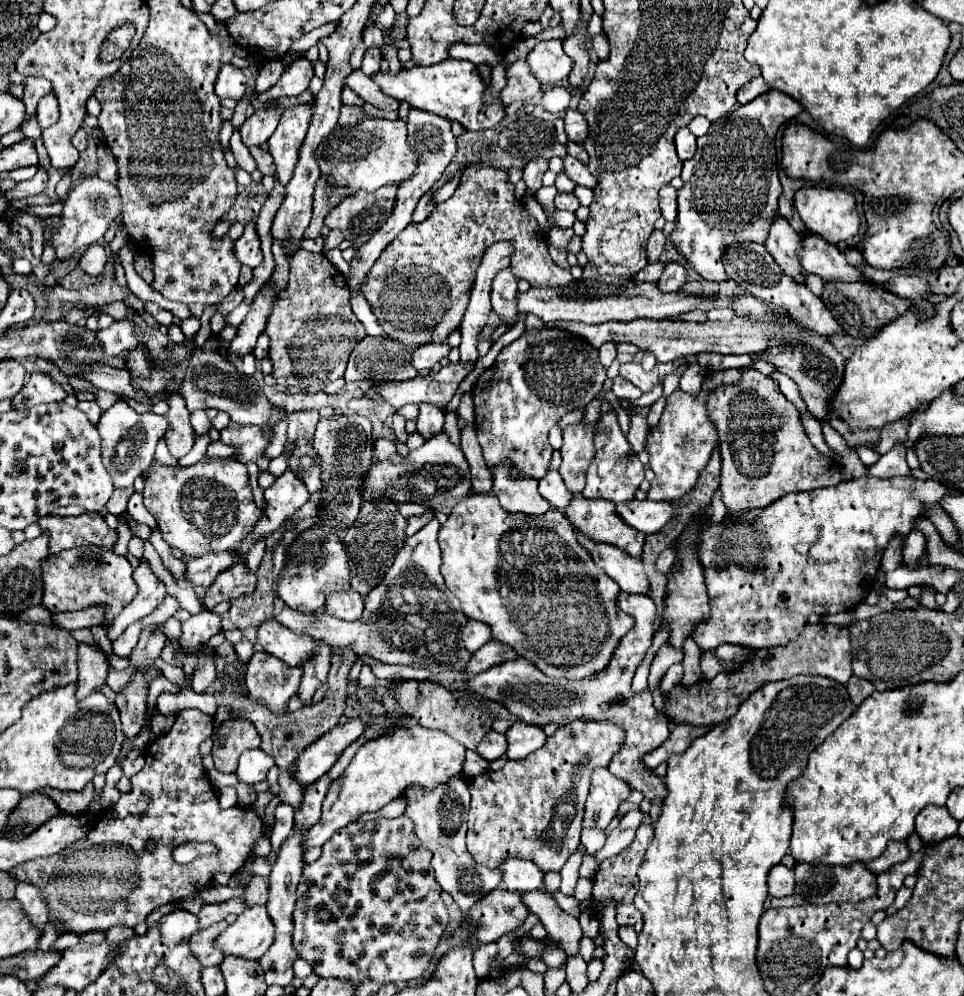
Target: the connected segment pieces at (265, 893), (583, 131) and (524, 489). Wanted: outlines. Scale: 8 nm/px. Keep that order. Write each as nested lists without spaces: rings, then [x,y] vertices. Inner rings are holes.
[[[253,877],[243,897],[247,901],[247,907],[265,905],[267,897],[269,897],[269,879],[267,877]]]
[[[575,109],[565,111],[565,133],[569,141],[575,141],[575,143],[583,143],[587,137],[587,121]]]
[[[499,465],[499,469],[491,469],[495,477],[493,493],[499,497],[501,507],[509,513],[529,513],[529,515],[543,515],[549,511],[549,501],[543,499],[537,491],[535,479],[513,479],[509,475],[509,465]]]

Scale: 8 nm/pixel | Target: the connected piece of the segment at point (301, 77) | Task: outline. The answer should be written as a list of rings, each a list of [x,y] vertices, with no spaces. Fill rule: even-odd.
[[[303,57],[299,61],[293,61],[285,69],[281,79],[269,91],[257,95],[257,99],[253,101],[255,109],[267,107],[267,101],[273,101],[281,95],[301,95],[303,91],[309,89],[309,83],[311,83],[313,77],[315,77],[315,71],[313,71],[313,63],[309,59]]]

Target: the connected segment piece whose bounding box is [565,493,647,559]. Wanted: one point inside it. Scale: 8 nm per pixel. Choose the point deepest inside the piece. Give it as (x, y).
(597, 520)

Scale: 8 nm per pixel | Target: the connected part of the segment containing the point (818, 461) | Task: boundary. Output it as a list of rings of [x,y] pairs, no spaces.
[[[739,367],[739,383],[721,385],[707,393],[707,413],[719,435],[721,491],[731,515],[753,507],[767,507],[791,491],[811,491],[841,483],[841,467],[819,453],[801,423],[797,407],[779,391],[779,385],[753,367]]]

